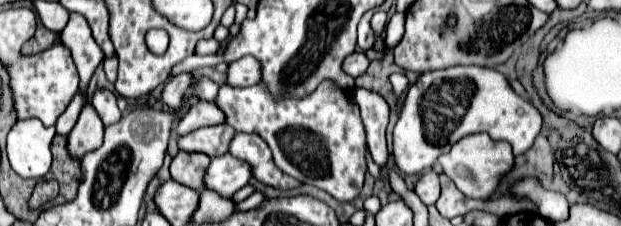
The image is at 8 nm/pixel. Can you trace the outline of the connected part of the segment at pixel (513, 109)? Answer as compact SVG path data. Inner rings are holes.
M455 65L425 71L407 89L399 121L393 129L393 157L403 173L415 175L433 167L437 157L447 153L455 141L481 131L489 133L493 141L509 141L513 153L519 155L525 153L539 135L541 115L529 101L521 99L495 69Z

